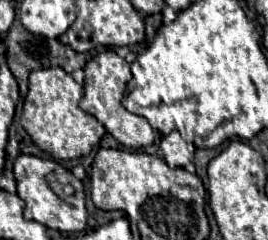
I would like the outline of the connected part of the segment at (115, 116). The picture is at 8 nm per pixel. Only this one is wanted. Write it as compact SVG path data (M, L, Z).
M107 49L101 51L99 55L95 55L91 61L87 61L87 65L83 67L85 71L85 95L81 99L81 109L89 115L93 115L97 121L101 121L107 129L107 133L111 133L119 143L123 143L129 149L143 149L147 145L153 143L153 129L149 125L149 121L145 117L139 117L135 113L129 113L123 105L121 99L125 95L127 83L131 79L131 71L129 71L129 63L119 57L115 51Z

